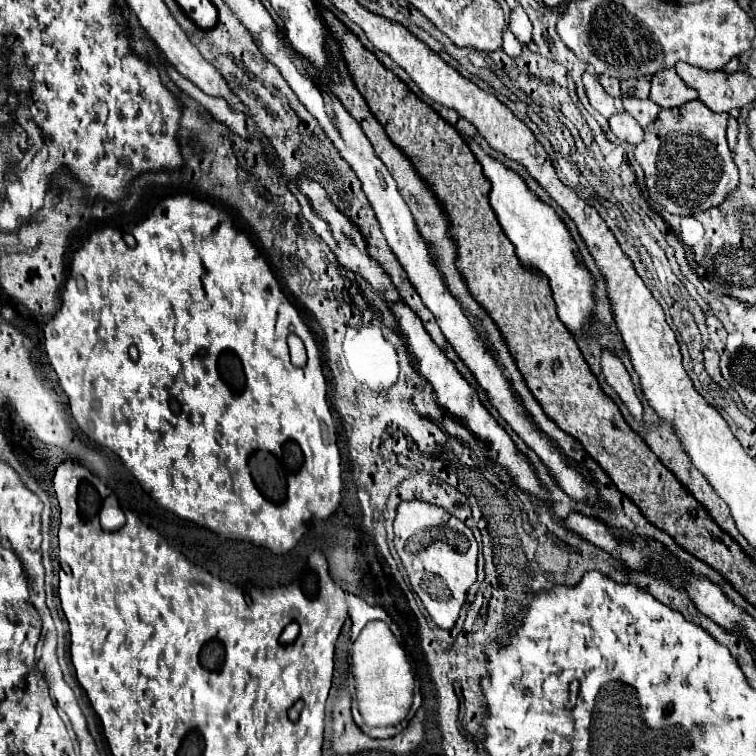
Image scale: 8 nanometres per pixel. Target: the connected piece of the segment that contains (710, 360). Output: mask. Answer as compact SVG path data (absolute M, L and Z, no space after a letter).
M704 348L704 368L706 368L706 372L710 374L710 378L712 378L716 384L726 386L726 380L722 378L720 368L718 368L718 354L716 354L714 350L710 350L710 348Z

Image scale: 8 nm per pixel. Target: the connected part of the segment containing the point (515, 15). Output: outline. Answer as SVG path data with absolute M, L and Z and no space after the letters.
M520 6L512 8L508 28L512 30L512 34L514 34L522 44L528 44L528 42L530 42L530 22L528 22L526 12L524 12Z

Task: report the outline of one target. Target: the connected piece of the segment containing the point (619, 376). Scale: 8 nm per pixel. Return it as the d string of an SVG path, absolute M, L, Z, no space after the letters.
M602 350L600 370L602 370L602 376L608 382L608 386L626 404L626 408L630 410L630 414L634 416L634 420L642 420L642 412L644 412L642 410L642 402L636 396L636 390L634 390L634 384L630 380L630 374L624 368L624 364L620 362L620 358L616 354L612 354L610 350Z

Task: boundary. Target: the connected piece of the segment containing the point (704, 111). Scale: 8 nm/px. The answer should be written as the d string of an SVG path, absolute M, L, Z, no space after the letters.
M694 100L680 108L660 110L658 120L654 120L644 130L644 140L634 148L634 156L644 170L644 180L650 196L658 204L662 204L668 212L676 216L692 216L696 212L722 204L726 194L736 190L738 172L726 142L726 120L728 120L728 114L716 114L708 110L704 104L700 104L698 100Z

